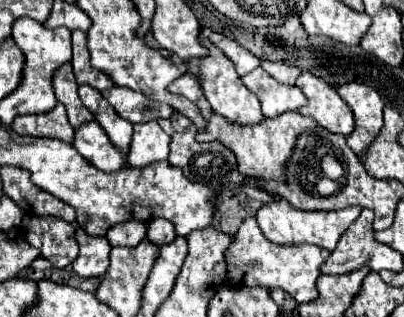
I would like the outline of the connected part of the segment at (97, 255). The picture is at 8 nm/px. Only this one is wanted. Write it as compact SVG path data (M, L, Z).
M78 227L76 233L76 243L80 245L80 253L76 261L72 263L74 271L80 277L102 277L108 269L108 253L110 253L110 243L106 237L90 237L82 233Z

